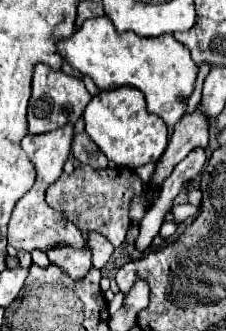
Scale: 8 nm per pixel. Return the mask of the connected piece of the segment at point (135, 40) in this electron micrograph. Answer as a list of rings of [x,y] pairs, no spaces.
[[[99,16],[85,20],[73,36],[59,40],[57,48],[63,60],[89,76],[99,90],[135,86],[145,94],[147,110],[163,118],[169,128],[183,118],[185,102],[193,92],[193,82],[197,78],[197,64],[191,60],[189,50],[171,34],[155,38],[141,38],[135,32],[117,34],[111,20],[107,16]]]

